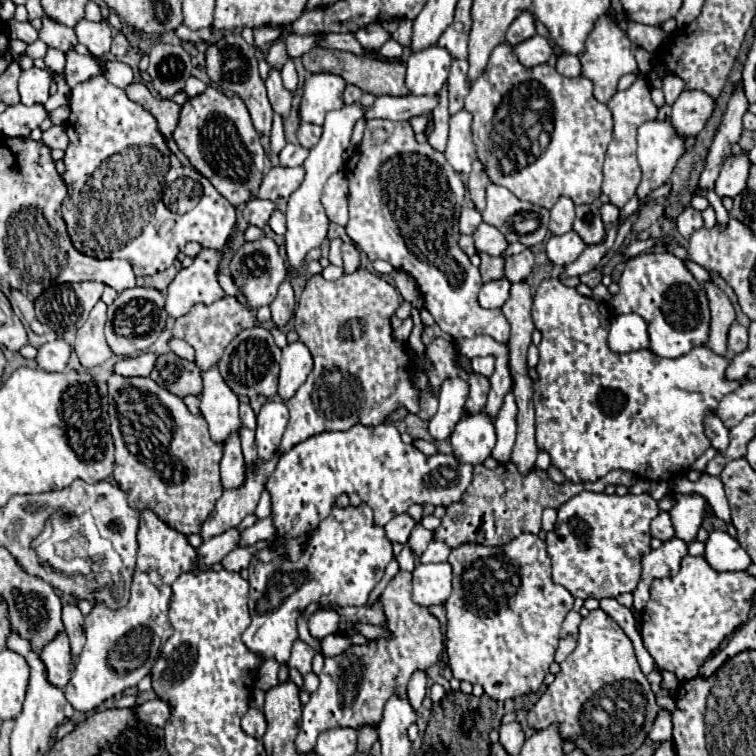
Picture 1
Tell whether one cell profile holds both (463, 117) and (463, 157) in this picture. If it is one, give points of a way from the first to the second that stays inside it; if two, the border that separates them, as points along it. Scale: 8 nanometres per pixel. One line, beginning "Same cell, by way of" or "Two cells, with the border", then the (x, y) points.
Same cell, by way of (458, 142)

